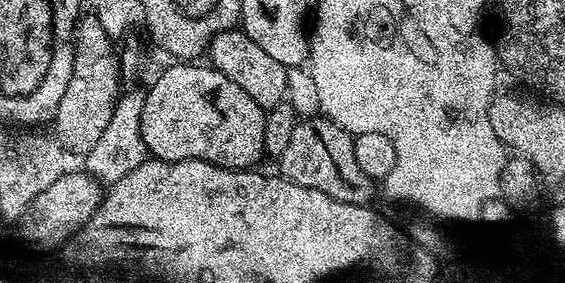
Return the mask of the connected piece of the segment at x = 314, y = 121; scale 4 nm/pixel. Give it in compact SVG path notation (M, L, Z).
M302 118L295 125L295 133L291 133L287 149L283 149L279 174L282 179L289 179L295 185L319 189L327 193L327 197L335 197L335 201L368 204L373 195L375 180L359 169L355 161L353 140L354 136L327 118Z

